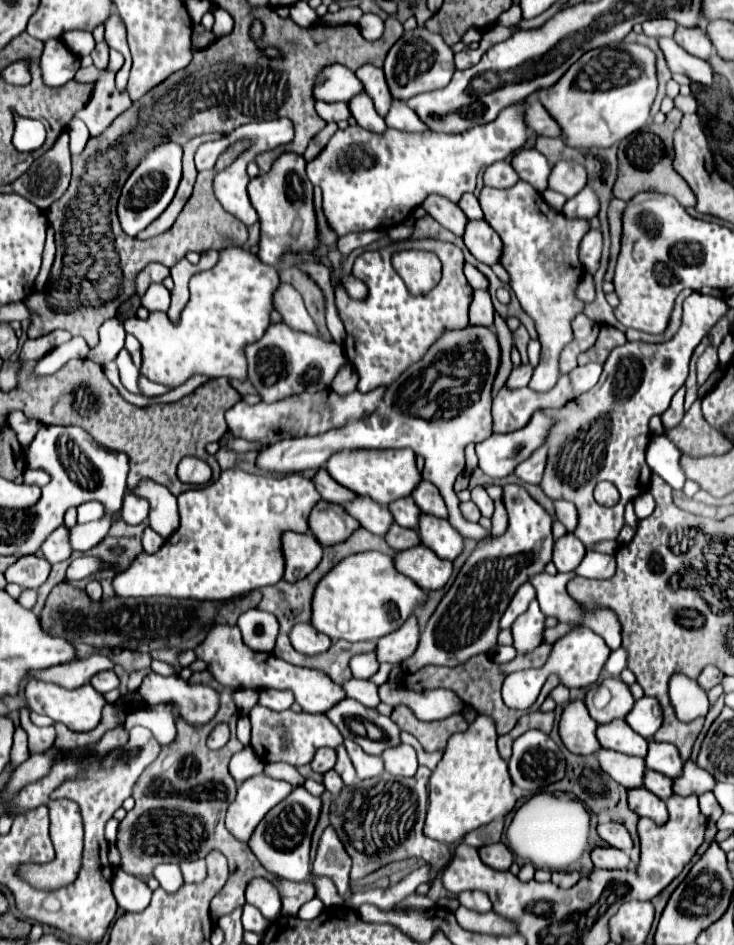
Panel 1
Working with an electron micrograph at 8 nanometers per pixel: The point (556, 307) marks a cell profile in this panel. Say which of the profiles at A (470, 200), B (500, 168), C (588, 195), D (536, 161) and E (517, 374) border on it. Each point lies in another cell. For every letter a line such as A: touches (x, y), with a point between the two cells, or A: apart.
A: touches (482, 210)
B: touches (501, 188)
C: touches (573, 217)
D: touches (531, 185)
E: touches (531, 376)

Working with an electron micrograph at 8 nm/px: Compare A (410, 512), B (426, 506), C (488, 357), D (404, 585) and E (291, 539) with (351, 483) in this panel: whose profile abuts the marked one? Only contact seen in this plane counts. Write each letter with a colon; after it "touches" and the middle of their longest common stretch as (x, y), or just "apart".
A: touches (398, 499)
B: touches (415, 488)
C: touches (371, 449)
D: apart
E: apart

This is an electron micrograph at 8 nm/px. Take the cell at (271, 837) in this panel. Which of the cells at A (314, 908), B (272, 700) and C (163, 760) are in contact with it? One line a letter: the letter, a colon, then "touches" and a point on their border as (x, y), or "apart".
A: touches (321, 901)
B: apart
C: touches (279, 875)

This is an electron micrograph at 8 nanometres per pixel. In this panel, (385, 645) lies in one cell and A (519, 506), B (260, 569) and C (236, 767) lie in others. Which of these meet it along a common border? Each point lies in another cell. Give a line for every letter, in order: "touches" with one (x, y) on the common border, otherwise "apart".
A: touches (414, 651)
B: apart
C: apart

